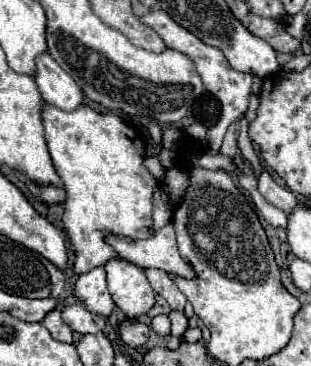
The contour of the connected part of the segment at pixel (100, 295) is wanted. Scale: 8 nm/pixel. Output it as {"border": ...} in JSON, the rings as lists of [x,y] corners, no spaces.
{"border":[[[97,266],[77,278],[75,296],[79,300],[83,300],[85,308],[93,314],[109,316],[115,306],[109,290],[107,290],[107,274],[105,274],[103,266]]]}

